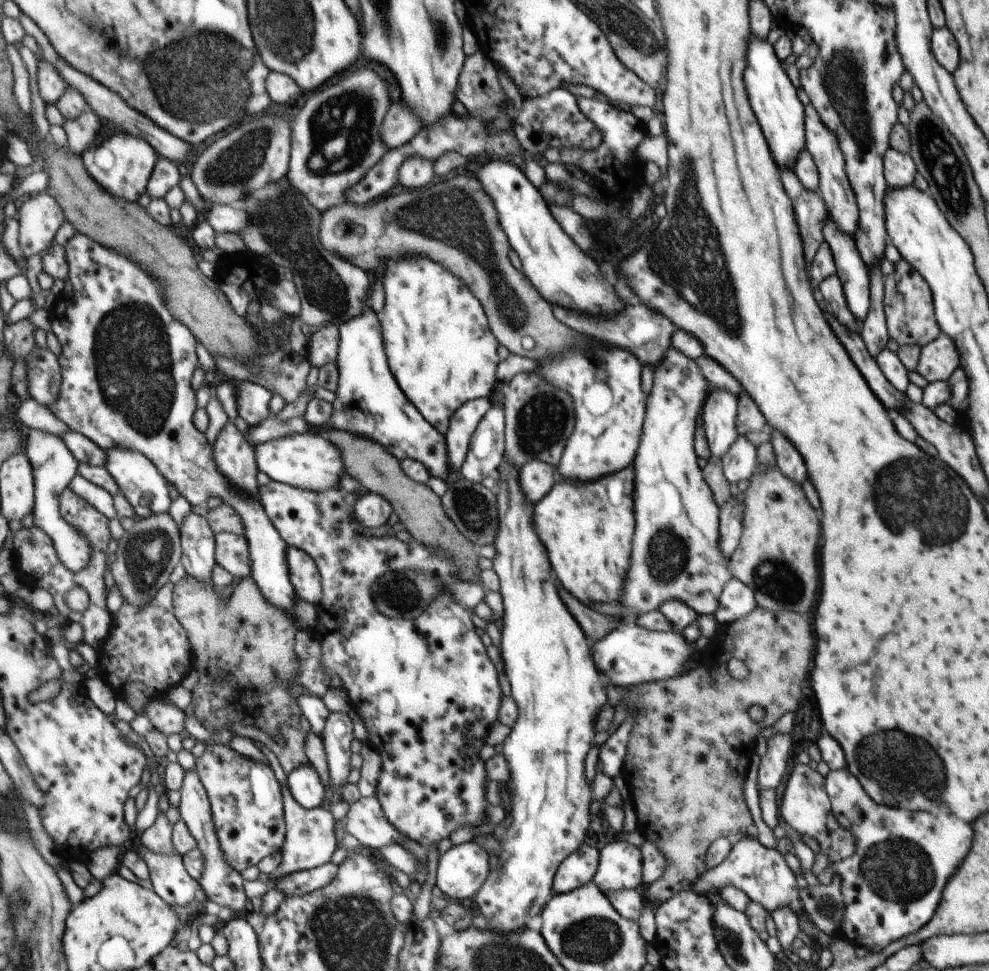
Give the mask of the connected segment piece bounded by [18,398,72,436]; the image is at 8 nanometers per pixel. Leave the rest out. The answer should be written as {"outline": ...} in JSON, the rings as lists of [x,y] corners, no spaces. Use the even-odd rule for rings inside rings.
{"outline":[[[33,398],[21,402],[18,410],[18,422],[22,422],[24,426],[34,430],[40,429],[62,436],[72,432],[72,428],[64,420],[60,420],[50,408]]]}

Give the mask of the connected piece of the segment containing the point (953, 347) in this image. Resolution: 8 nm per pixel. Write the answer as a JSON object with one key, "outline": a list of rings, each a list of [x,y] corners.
{"outline":[[[944,334],[920,349],[916,372],[929,383],[950,380],[952,372],[960,366],[957,342]]]}

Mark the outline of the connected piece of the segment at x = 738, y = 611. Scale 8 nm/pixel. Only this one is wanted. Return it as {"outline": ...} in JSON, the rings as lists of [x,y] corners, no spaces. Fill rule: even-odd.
{"outline":[[[732,578],[725,584],[720,606],[714,614],[714,618],[720,626],[724,626],[734,620],[744,618],[756,607],[758,607],[758,602],[754,598],[754,592],[740,580]]]}

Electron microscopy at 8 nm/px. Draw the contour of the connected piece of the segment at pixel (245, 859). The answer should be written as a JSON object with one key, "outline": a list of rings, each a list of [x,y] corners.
{"outline":[[[210,743],[207,744],[203,755],[197,758],[196,770],[209,792],[224,854],[234,868],[244,872],[250,866],[259,866],[267,856],[283,850],[287,839],[285,793],[275,768],[271,764],[257,762],[240,754],[230,745]]]}

